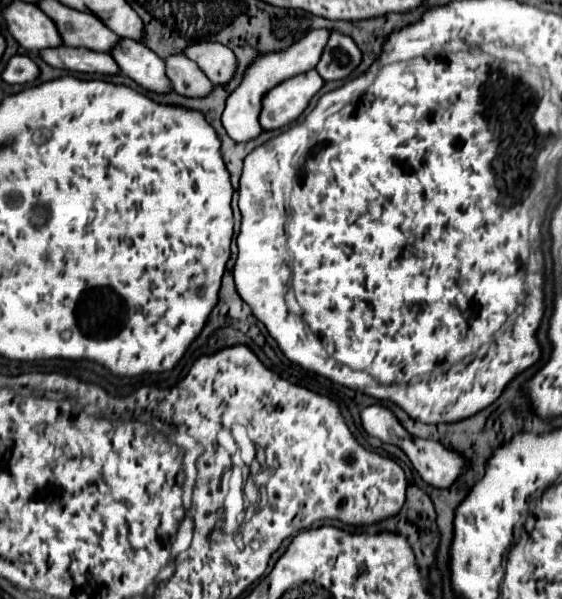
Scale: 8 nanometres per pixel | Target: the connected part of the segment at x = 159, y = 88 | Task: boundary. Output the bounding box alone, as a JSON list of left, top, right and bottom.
[111,38,173,94]

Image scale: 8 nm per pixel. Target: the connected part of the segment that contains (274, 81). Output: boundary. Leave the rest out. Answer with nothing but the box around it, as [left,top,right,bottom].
[223,30,331,144]

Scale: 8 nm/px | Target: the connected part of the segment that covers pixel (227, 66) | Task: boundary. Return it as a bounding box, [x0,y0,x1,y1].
[185,44,237,84]

